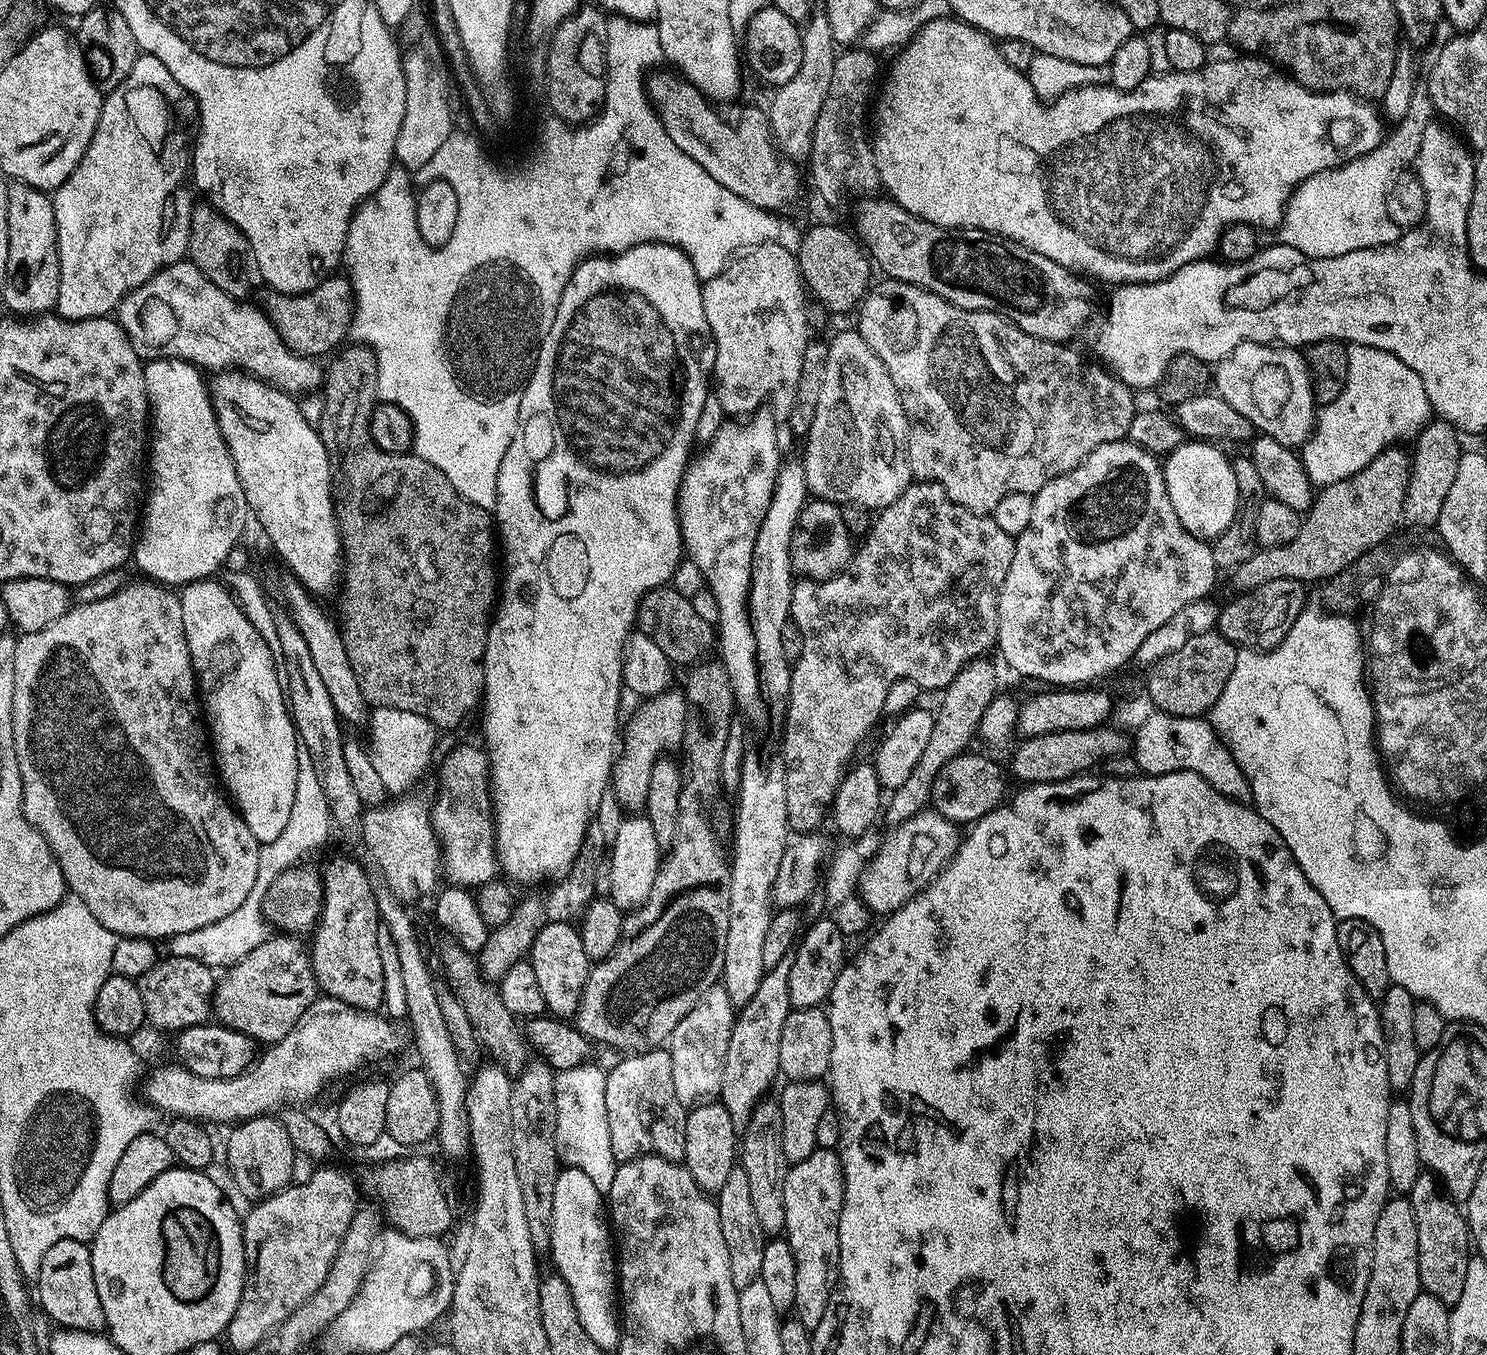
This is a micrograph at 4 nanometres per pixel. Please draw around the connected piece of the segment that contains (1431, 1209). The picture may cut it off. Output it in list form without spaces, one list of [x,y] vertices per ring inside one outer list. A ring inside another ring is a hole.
[[[1427,1170],[1421,1171],[1418,1182],[1414,1182],[1411,1192],[1407,1193],[1407,1200],[1412,1203],[1414,1210],[1414,1222],[1418,1226],[1418,1274],[1420,1275],[1420,1287],[1425,1292],[1434,1294],[1443,1304],[1449,1306],[1456,1304],[1458,1298],[1462,1298],[1462,1286],[1466,1286],[1466,1274],[1470,1259],[1470,1233],[1468,1221],[1461,1205],[1453,1200],[1444,1191],[1440,1178]]]

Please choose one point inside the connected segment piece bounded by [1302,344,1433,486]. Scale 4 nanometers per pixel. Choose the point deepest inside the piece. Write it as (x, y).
(1383, 400)

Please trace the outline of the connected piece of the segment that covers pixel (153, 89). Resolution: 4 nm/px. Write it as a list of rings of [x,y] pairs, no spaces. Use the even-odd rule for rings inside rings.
[[[140,54],[124,81],[103,97],[98,126],[82,162],[52,196],[60,251],[60,296],[55,311],[62,319],[89,320],[115,313],[127,292],[187,257],[194,199],[184,189],[184,180],[186,184],[190,176],[190,136],[188,140],[179,116],[180,99],[185,96],[182,85],[158,58]]]

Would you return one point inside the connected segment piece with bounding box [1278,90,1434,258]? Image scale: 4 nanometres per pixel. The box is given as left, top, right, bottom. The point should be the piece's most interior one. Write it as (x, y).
(1341, 209)

